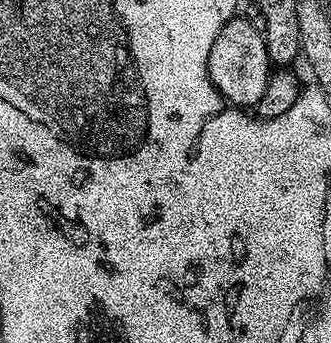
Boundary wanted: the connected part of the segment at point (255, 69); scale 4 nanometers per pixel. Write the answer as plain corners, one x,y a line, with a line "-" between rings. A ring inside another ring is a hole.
233,16
214,39
208,56
208,74
214,87
233,107
255,107
266,91
270,62
263,32
255,29
248,19

